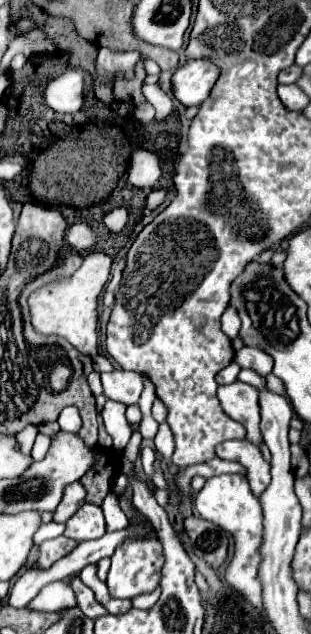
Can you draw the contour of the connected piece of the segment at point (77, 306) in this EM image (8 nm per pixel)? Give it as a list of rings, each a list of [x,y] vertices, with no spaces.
[[[103,252],[85,256],[81,267],[72,275],[54,281],[54,287],[42,285],[28,299],[32,327],[42,335],[58,335],[70,341],[84,355],[98,353],[98,297],[108,281],[112,259]]]

